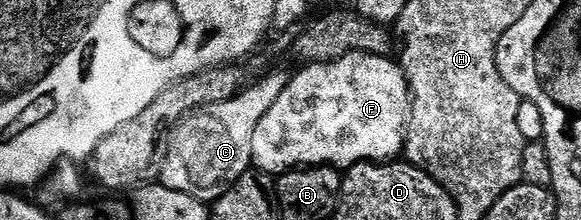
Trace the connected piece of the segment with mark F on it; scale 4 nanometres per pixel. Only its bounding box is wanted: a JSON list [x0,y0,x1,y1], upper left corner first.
[252,53,412,175]

